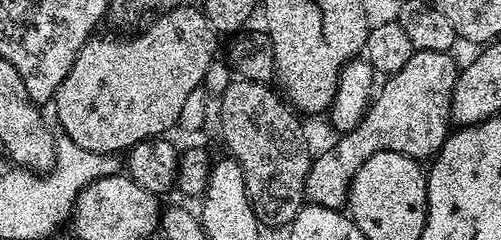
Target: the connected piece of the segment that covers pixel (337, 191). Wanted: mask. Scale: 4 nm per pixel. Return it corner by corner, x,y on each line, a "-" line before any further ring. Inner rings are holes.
416,51
401,65
397,74
390,76
383,88
374,92
370,100
370,106
363,115
363,119
351,131
342,132
338,136
332,147
324,149
320,155
316,154
311,161
311,168
305,180
303,194
308,204
316,207
342,208
347,201
347,195
351,191
351,182
369,157
373,153
382,151
392,151
408,155
410,159
427,161
432,158
443,147
449,134
449,124
451,123
451,94
455,88
455,77
457,66
451,60
452,56
446,51

